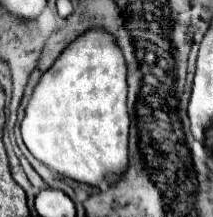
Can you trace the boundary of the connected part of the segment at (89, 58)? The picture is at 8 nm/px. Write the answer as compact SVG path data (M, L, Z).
M99 27L87 29L73 43L69 43L57 61L39 77L33 95L25 107L21 121L21 137L33 157L51 167L55 173L71 177L81 183L97 185L107 173L121 175L127 169L127 135L129 135L129 113L127 113L127 69L123 53L111 33Z

